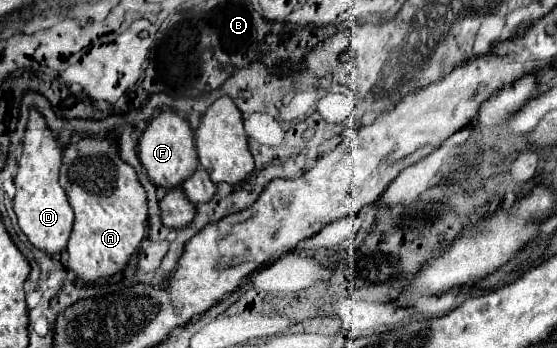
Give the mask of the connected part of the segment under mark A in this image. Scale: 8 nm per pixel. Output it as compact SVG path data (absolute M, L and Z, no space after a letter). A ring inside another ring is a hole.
M81 138L63 152L61 186L75 212L67 244L69 268L83 284L93 284L121 272L139 250L147 228L147 196L133 166L119 158L119 150L111 142ZM85 186L95 186L95 192Z

